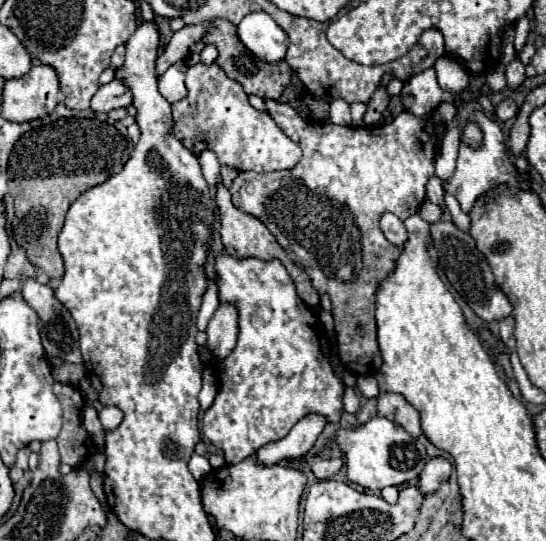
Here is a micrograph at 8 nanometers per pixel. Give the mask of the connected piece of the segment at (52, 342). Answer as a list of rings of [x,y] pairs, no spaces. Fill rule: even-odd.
[[[25,278],[21,282],[21,296],[25,298],[25,302],[39,314],[41,322],[43,322],[43,330],[41,330],[41,340],[43,340],[43,348],[49,356],[59,356],[65,362],[71,364],[81,364],[81,352],[79,352],[79,332],[77,332],[77,324],[73,320],[73,316],[69,314],[69,310],[55,298],[55,292],[51,286],[47,284],[39,284],[35,278]]]

